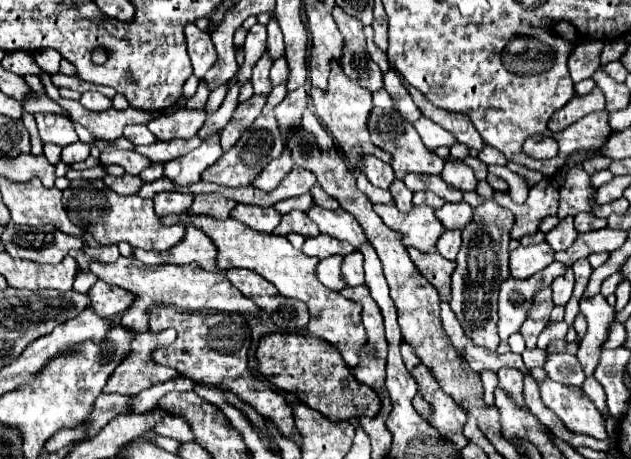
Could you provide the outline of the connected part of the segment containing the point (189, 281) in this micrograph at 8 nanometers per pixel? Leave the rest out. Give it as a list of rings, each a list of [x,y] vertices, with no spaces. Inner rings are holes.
[[[119,258],[115,264],[105,264],[105,266],[99,264],[99,262],[93,262],[91,272],[95,272],[95,276],[105,280],[107,284],[121,286],[121,288],[135,294],[133,306],[121,318],[121,324],[131,332],[143,333],[148,331],[149,324],[146,323],[146,312],[149,312],[153,306],[175,306],[179,310],[189,310],[189,312],[217,310],[217,312],[249,314],[249,316],[255,316],[255,318],[261,316],[259,306],[251,298],[243,296],[235,286],[231,286],[229,280],[221,272],[207,272],[207,270],[199,268],[197,264],[145,266],[139,260]]]

